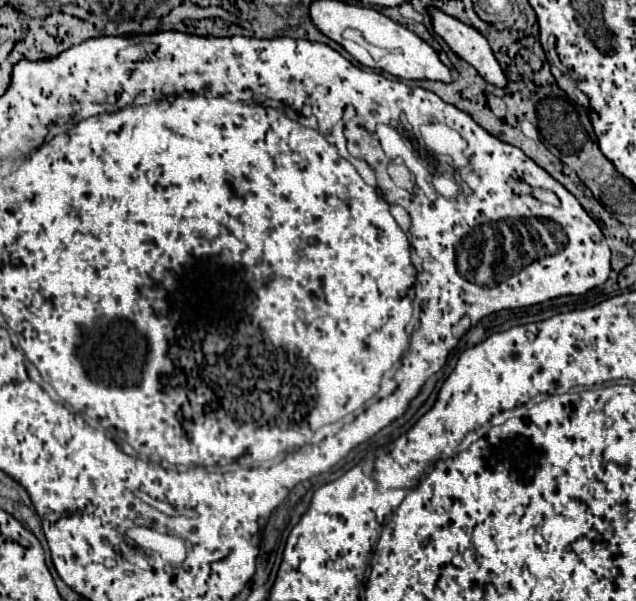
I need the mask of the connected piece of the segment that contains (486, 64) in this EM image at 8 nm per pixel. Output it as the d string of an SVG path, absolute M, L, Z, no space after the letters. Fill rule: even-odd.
M427 6L427 14L431 18L435 34L441 36L459 58L469 62L493 86L507 84L507 78L499 62L495 60L487 40L475 28L459 22L457 18L445 14L435 6Z

